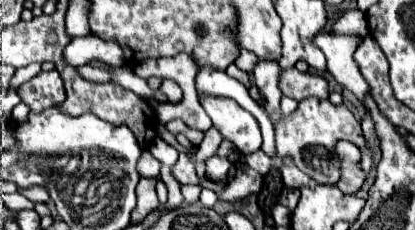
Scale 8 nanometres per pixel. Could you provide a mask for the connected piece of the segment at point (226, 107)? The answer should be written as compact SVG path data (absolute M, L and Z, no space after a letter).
M200 97L200 105L210 115L222 137L230 139L242 153L254 153L262 145L258 121L228 97Z

